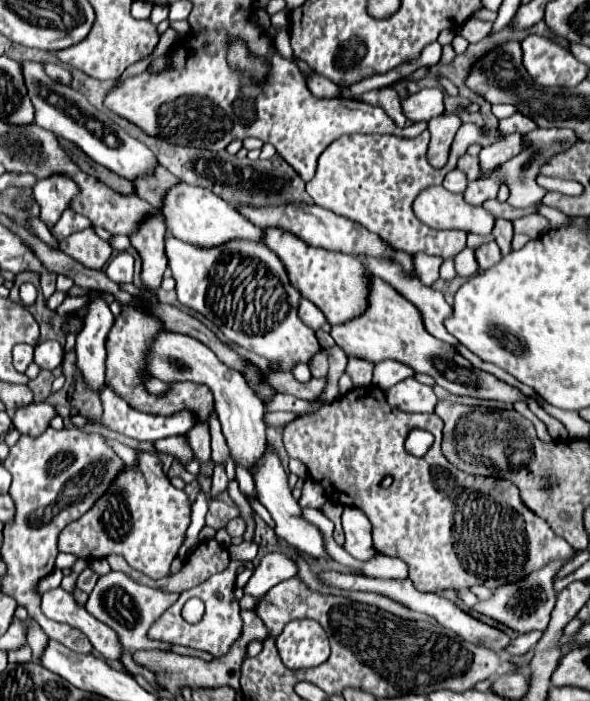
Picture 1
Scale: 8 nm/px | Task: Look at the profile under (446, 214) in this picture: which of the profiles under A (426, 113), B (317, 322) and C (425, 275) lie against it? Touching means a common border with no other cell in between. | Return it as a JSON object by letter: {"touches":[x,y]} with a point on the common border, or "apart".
{"A":"apart","B":"apart","C":"apart"}

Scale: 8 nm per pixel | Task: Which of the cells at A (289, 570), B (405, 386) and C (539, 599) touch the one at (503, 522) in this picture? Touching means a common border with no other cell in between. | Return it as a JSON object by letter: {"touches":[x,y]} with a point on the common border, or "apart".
{"A":"apart","B":{"touches":[401,410]},"C":{"touches":[530,573]}}

